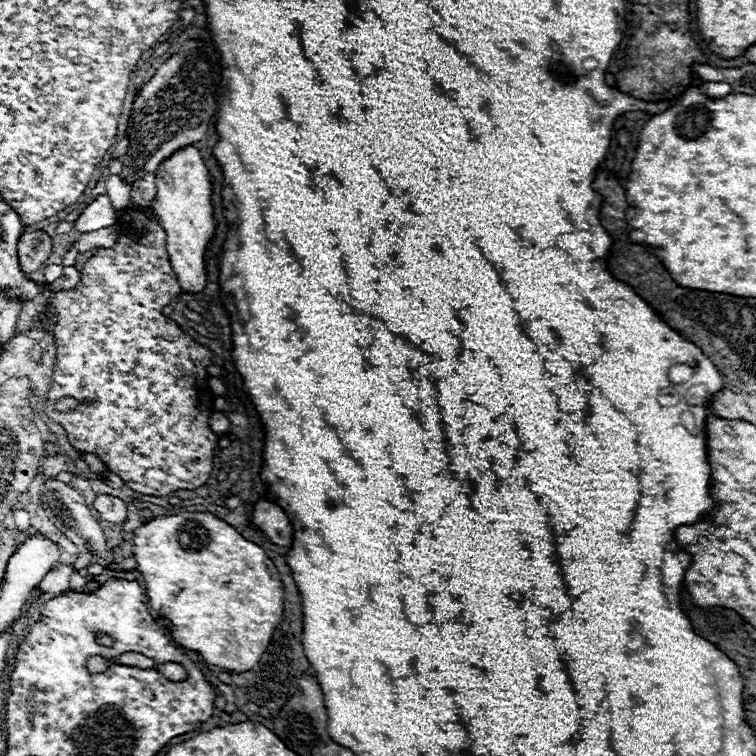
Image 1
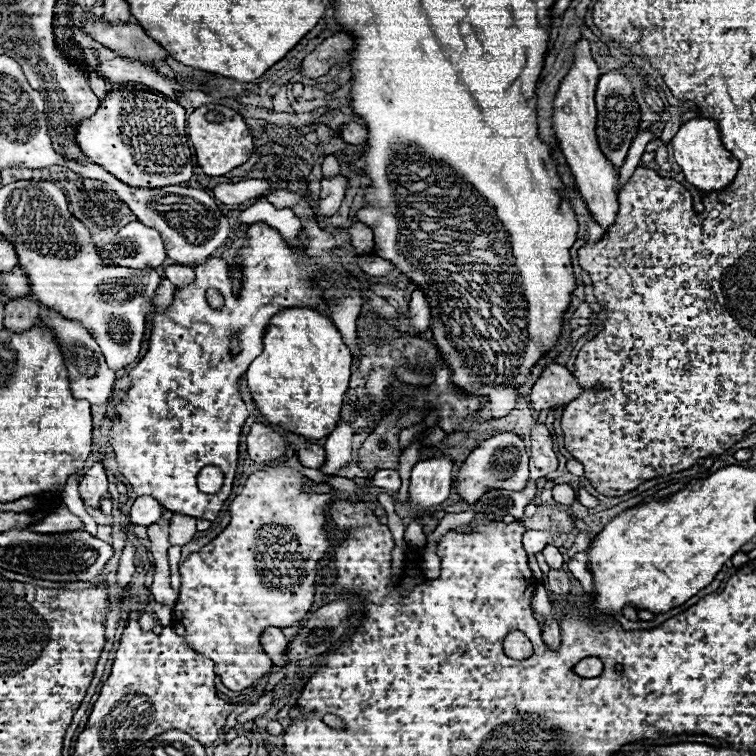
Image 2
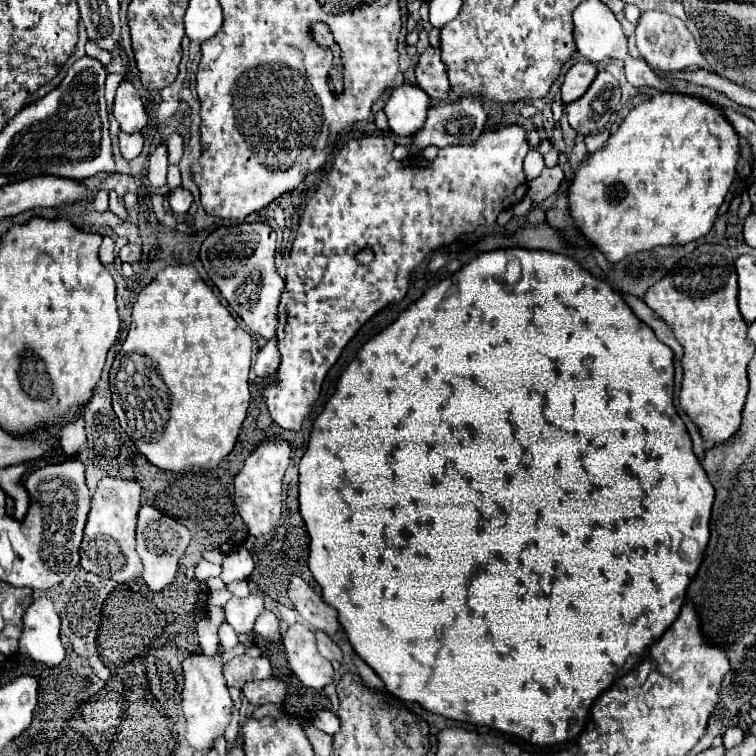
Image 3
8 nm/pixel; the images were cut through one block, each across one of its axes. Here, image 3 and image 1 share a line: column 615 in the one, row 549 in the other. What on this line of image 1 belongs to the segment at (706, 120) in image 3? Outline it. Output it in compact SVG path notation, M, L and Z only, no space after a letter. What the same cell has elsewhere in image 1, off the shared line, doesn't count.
M210 512L158 516L136 530L132 552L144 574L150 606L166 620L172 638L186 650L202 654L208 664L242 674L250 672L266 652L284 610L284 586L266 552L248 542L236 528Z

